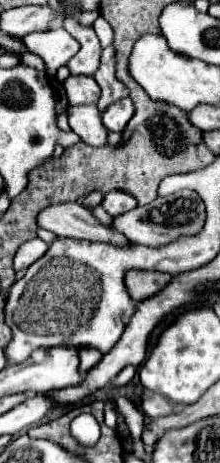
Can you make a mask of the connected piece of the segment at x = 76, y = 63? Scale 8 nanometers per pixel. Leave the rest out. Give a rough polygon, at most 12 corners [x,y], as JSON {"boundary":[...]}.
{"boundary":[[77,18],[63,28],[81,44],[67,62],[71,74],[93,76],[101,44],[91,26]]}

